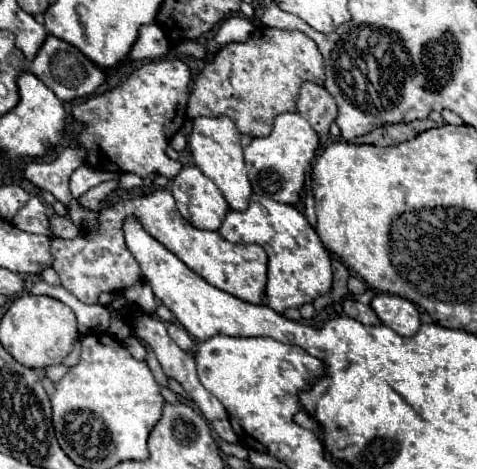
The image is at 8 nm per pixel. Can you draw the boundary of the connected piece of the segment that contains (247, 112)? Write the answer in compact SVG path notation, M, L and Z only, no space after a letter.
M258 27L244 43L230 43L216 51L214 61L206 63L194 79L188 99L188 117L230 117L236 127L250 137L266 137L274 117L296 109L302 81L324 83L324 61L316 43L300 31Z

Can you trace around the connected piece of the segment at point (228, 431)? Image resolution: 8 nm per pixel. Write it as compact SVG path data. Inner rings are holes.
M228 419L212 421L212 427L214 427L214 431L218 433L218 437L222 437L224 441L228 441L228 443L236 443L236 441L238 441L238 437L236 437L236 433L232 431L232 425L230 425Z

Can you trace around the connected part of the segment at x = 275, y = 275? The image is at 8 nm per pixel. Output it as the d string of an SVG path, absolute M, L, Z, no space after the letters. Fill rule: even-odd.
M252 195L246 211L228 211L218 233L232 243L256 243L268 253L268 283L262 303L278 313L288 307L302 307L332 289L330 253L324 249L318 233L308 219L288 203L272 201L270 197Z

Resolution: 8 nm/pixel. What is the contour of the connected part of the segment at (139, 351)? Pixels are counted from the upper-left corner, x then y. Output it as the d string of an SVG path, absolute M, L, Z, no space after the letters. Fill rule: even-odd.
M130 335L124 345L126 345L126 349L132 353L132 357L136 357L136 359L146 359L146 349L144 349L144 345L140 343L140 339L136 339L134 335Z

